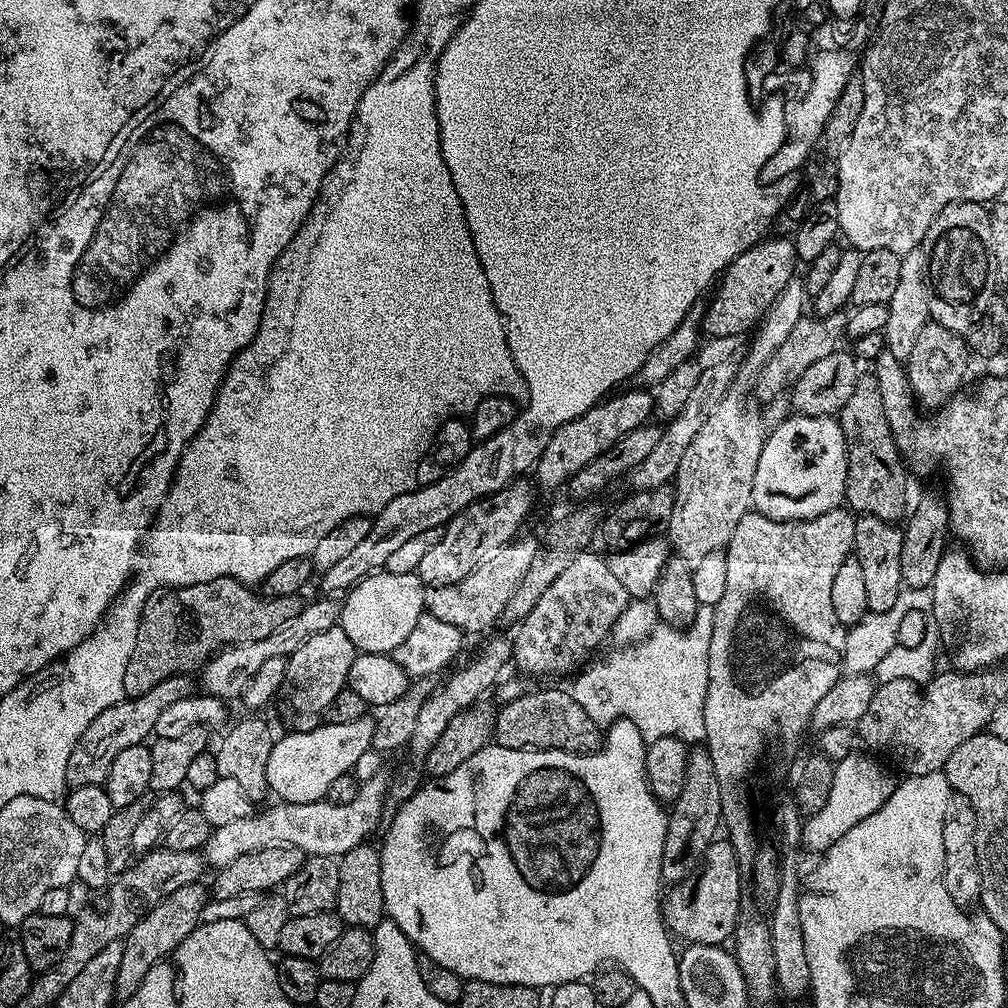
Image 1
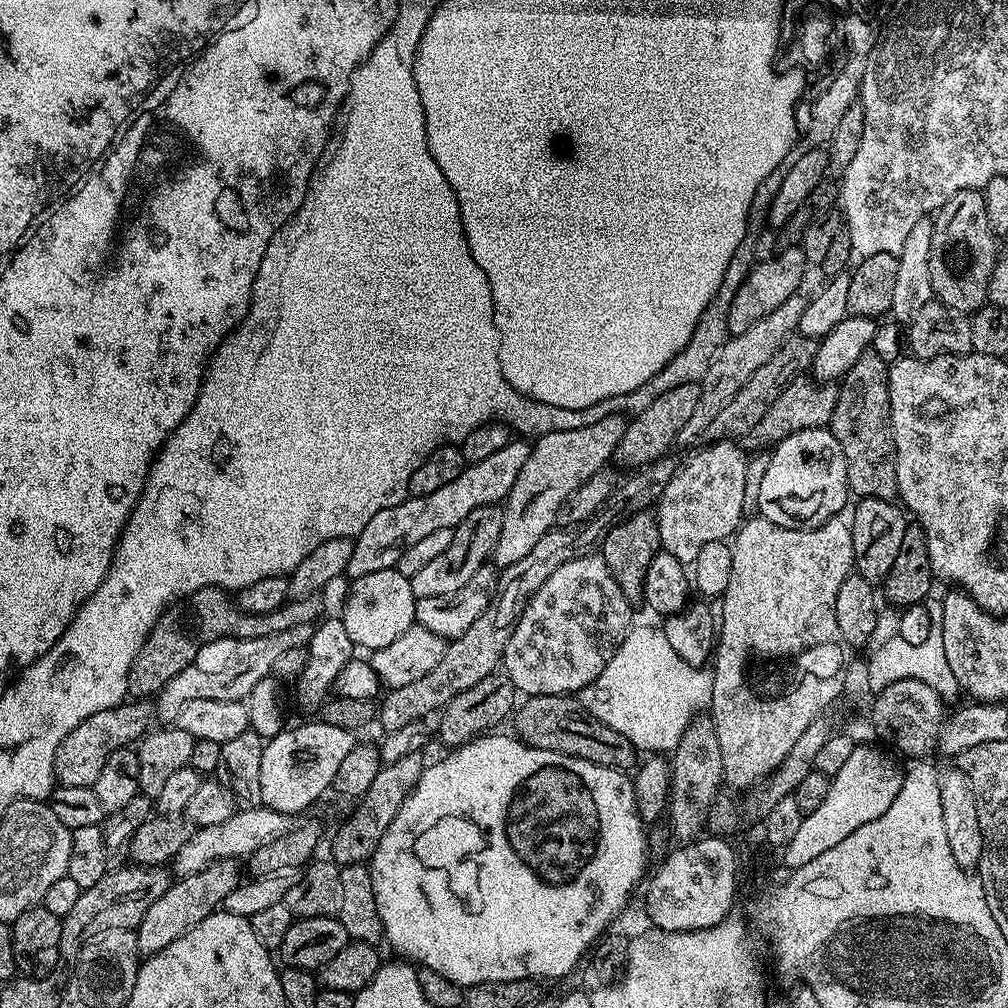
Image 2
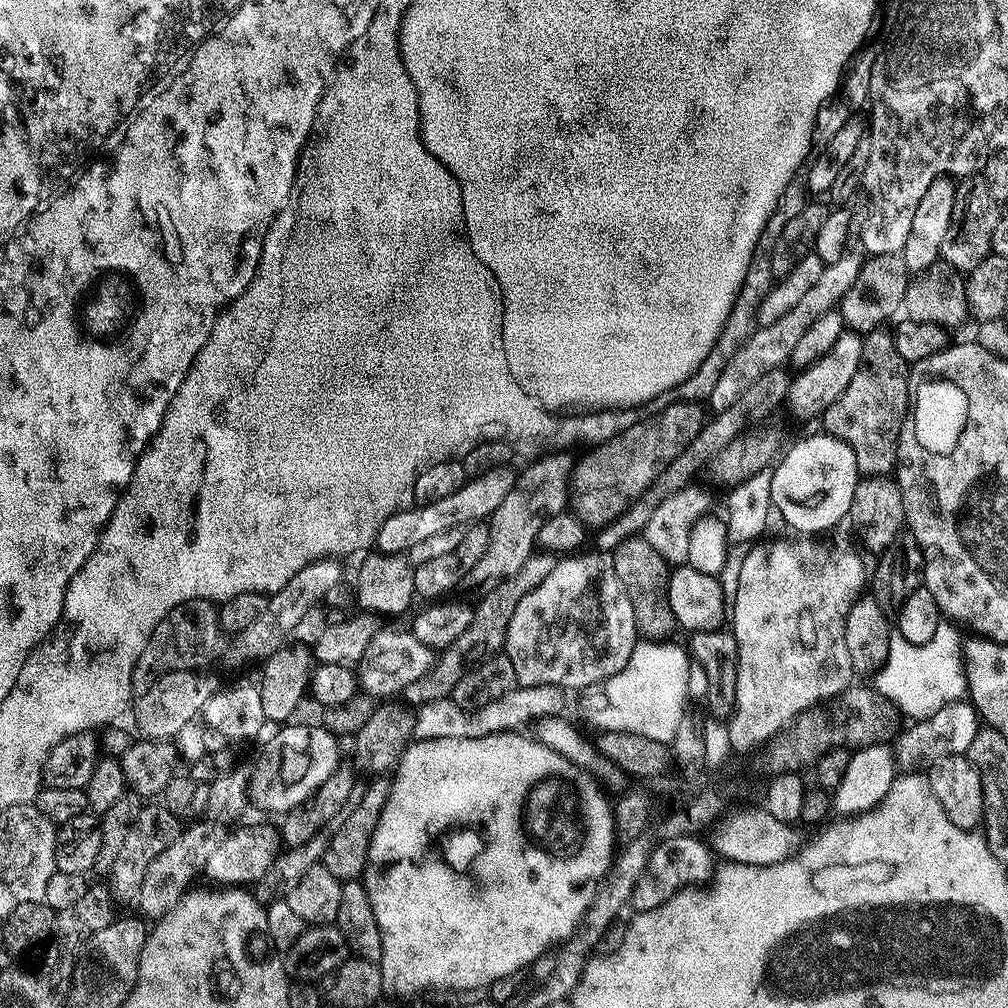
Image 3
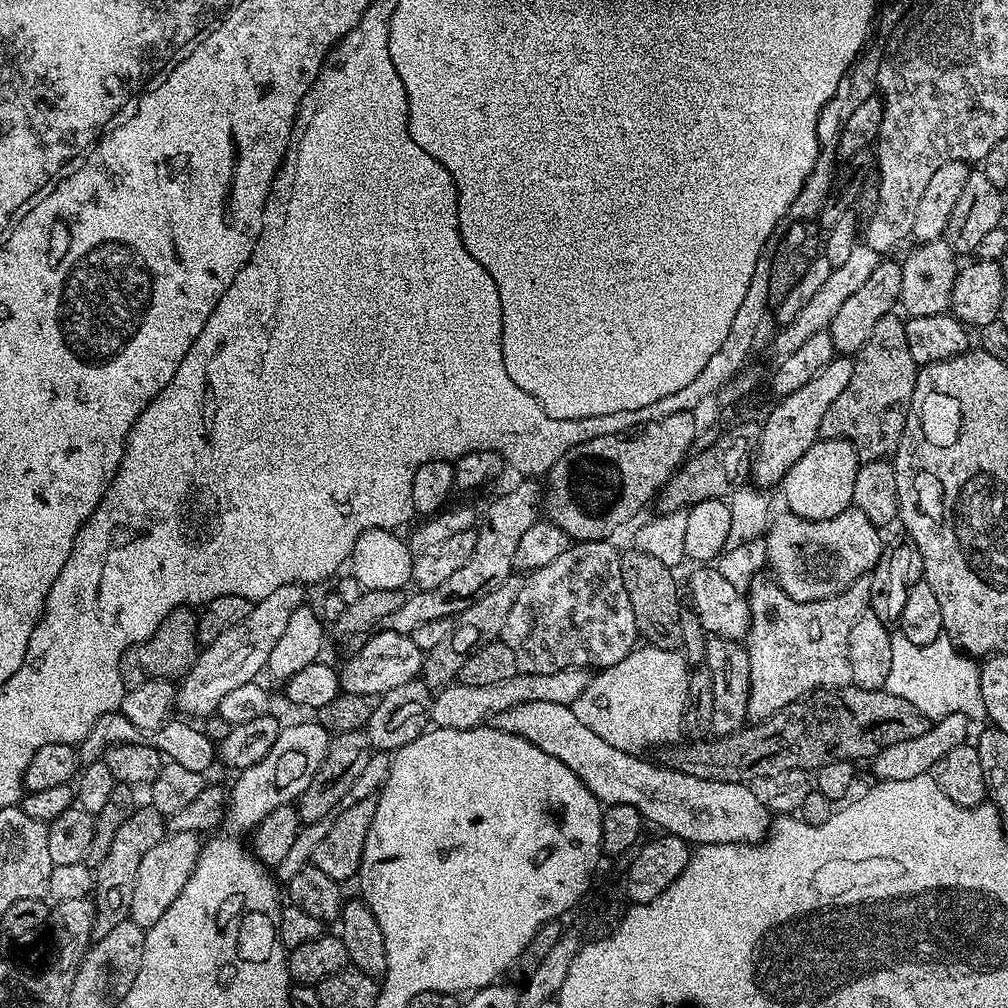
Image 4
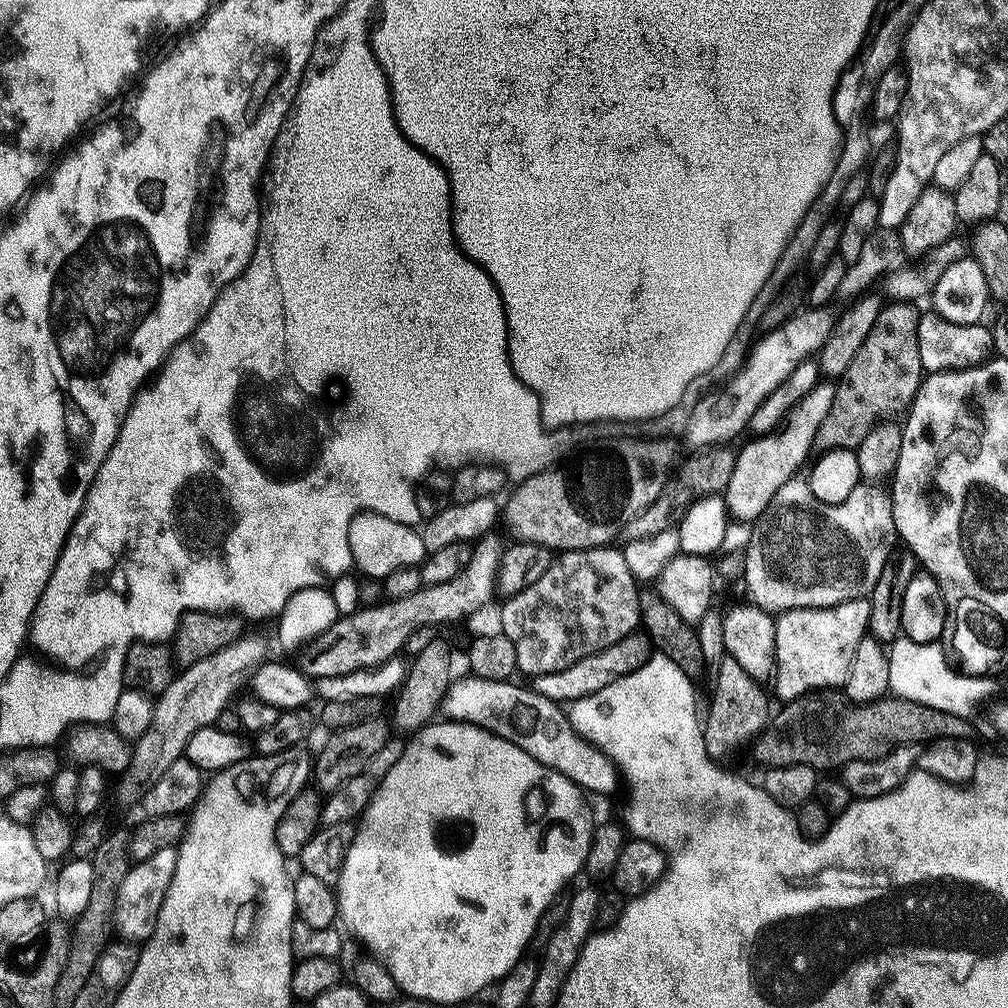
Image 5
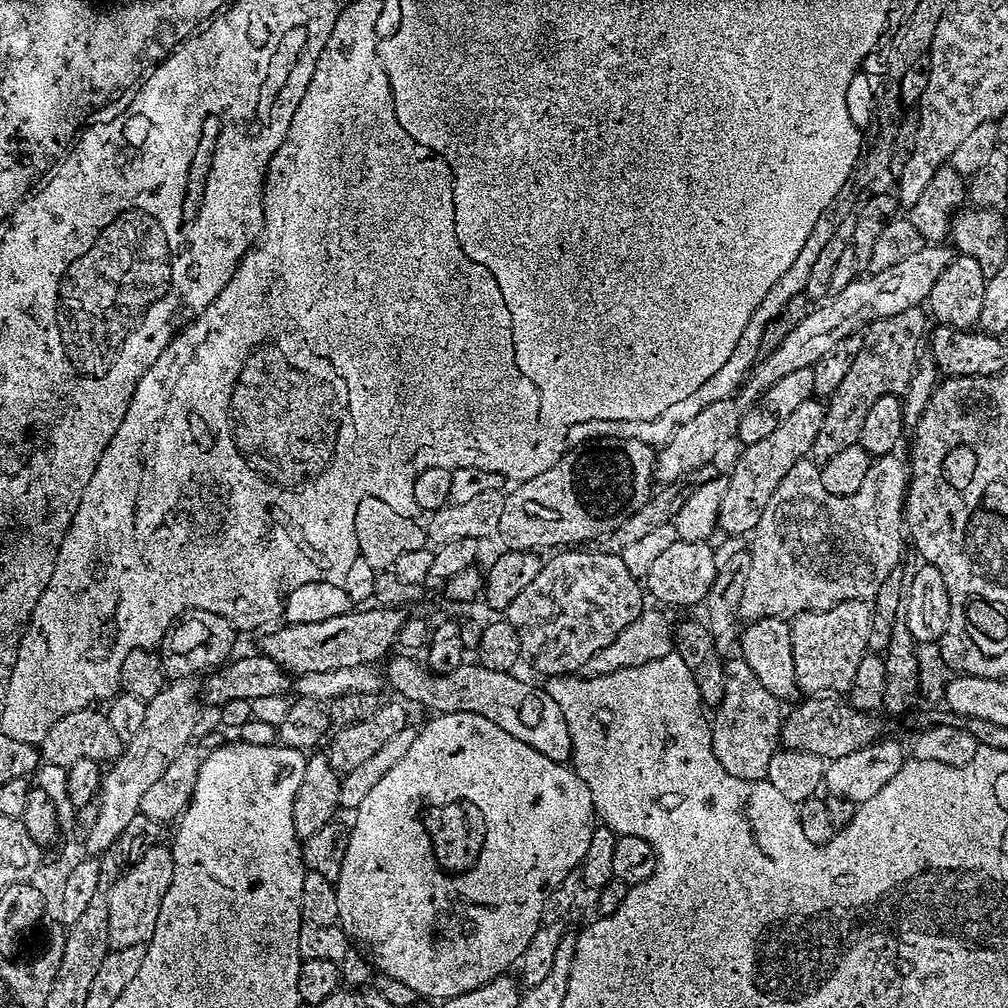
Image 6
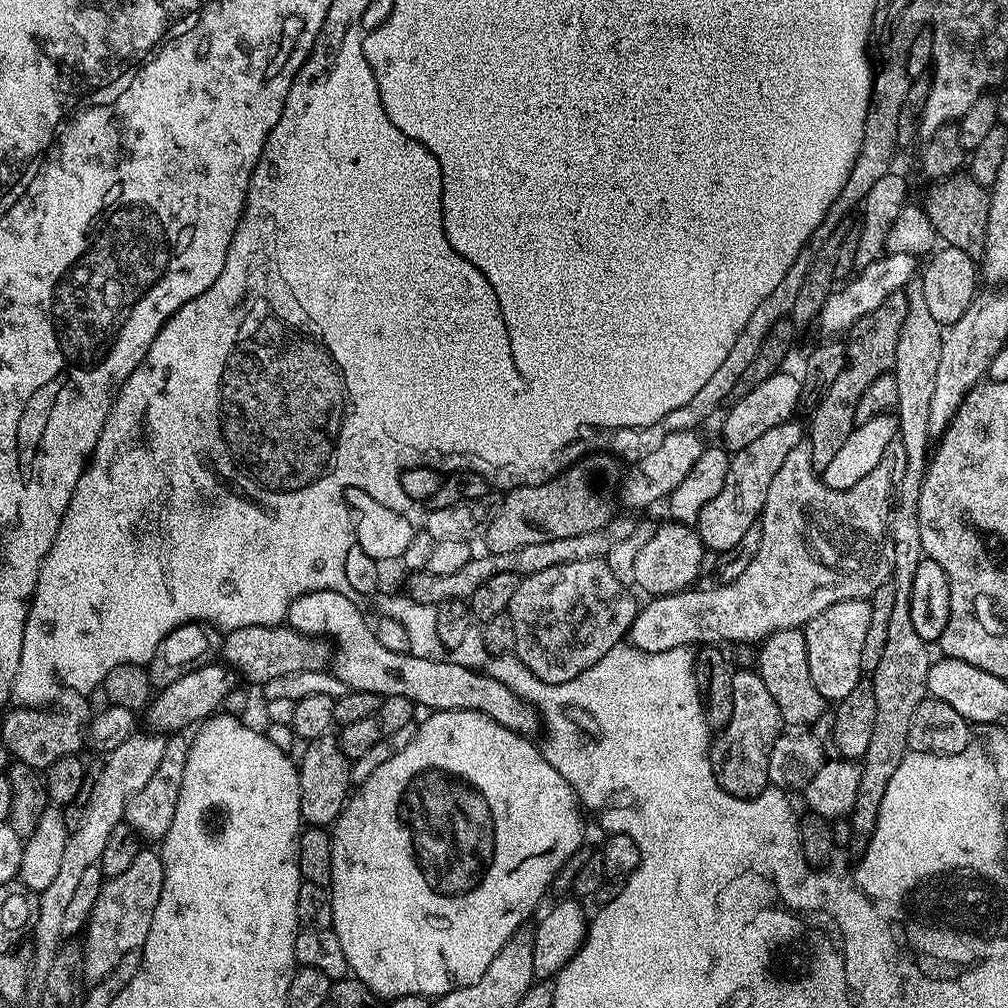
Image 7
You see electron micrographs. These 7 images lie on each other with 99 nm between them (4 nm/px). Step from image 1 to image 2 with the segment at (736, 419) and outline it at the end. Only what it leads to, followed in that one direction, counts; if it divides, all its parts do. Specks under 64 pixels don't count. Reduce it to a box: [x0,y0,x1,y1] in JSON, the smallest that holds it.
[655,439,750,566]

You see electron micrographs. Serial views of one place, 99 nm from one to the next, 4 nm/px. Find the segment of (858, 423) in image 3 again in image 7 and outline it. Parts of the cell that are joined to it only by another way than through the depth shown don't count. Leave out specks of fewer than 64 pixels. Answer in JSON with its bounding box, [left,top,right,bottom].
[806,291,907,474]

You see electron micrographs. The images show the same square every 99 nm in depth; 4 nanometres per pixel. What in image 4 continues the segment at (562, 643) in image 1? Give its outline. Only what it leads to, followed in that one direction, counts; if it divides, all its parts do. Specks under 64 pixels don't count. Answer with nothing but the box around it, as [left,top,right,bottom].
[502,540,638,674]

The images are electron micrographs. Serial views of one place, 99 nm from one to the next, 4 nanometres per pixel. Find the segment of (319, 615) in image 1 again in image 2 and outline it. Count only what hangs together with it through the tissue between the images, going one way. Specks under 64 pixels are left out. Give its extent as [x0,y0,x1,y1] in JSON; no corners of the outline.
[155,624,314,722]

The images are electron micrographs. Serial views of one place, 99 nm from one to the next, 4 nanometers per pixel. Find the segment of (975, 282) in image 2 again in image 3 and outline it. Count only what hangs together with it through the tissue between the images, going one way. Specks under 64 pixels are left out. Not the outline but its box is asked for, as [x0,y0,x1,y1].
[940,175,1001,273]

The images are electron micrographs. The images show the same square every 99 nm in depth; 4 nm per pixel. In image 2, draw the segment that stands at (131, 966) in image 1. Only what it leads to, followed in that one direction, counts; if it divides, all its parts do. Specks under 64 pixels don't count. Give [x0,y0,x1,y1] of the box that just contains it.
[134,859,242,957]

